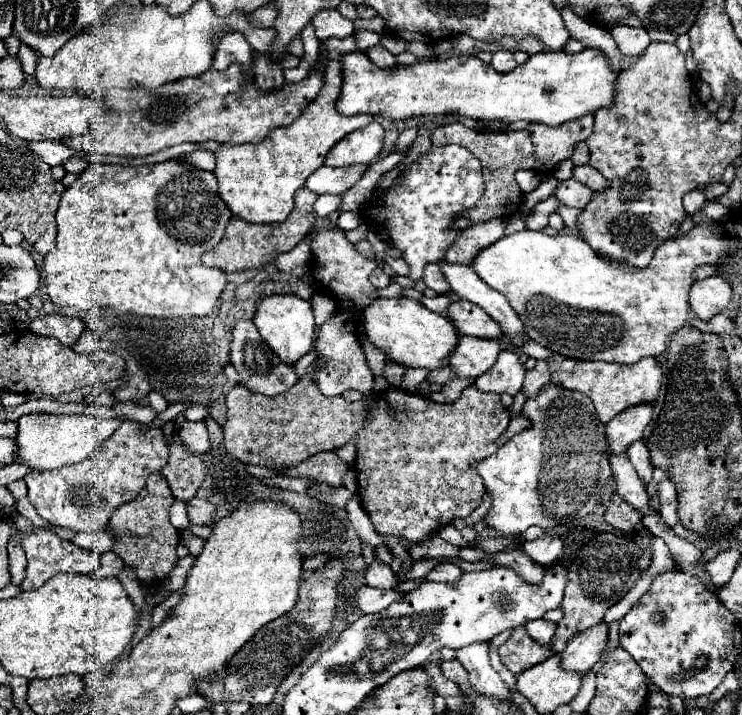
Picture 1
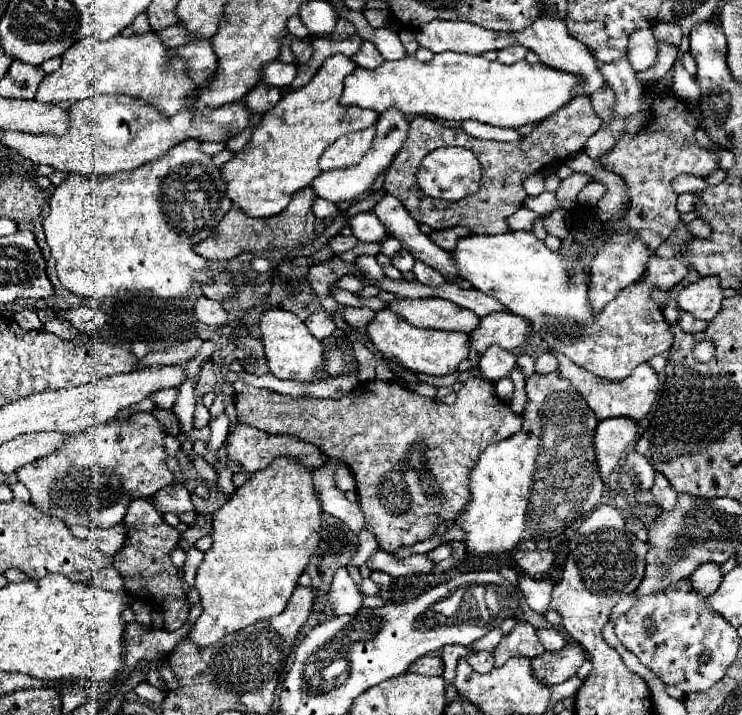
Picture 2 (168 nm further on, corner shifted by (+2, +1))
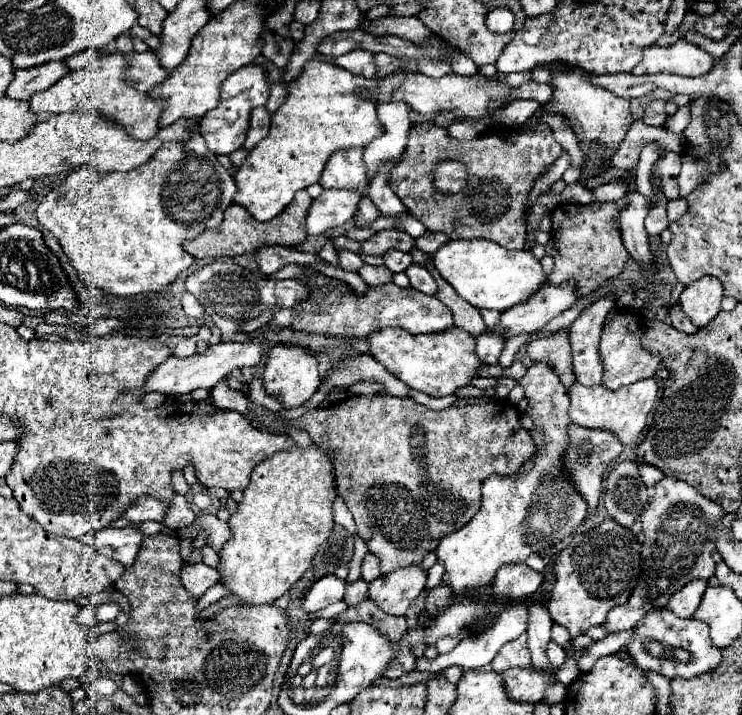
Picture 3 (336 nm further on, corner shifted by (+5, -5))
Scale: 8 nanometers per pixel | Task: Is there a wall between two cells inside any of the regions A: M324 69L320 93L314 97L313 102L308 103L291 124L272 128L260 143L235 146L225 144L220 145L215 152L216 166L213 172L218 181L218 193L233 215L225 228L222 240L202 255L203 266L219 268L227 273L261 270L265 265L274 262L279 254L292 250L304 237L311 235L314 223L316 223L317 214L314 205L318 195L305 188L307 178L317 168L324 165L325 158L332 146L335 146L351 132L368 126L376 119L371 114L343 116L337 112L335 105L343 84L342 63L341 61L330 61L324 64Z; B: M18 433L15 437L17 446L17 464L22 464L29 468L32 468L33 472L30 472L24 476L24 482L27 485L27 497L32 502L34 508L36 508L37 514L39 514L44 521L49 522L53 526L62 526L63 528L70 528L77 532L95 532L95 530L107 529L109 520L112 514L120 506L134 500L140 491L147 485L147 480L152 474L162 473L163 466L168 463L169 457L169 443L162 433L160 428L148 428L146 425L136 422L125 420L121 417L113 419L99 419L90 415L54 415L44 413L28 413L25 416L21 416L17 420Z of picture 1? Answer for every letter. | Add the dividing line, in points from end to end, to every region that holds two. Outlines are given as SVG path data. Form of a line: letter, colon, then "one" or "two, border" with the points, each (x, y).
A: two, border (304, 187), (300, 187), (293, 194), (293, 207), (281, 221), (253, 223), (233, 215)
B: two, border (124, 419), (105, 442), (81, 461), (53, 469), (33, 471)

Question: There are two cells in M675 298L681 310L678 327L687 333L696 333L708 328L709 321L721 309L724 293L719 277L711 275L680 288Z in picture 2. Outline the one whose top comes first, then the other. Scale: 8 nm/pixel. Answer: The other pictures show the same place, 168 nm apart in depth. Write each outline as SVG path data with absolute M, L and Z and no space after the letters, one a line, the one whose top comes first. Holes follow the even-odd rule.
M711 275L680 288L675 298L681 312L691 313L696 319L709 322L721 309L724 293L719 277Z
M681 312L677 321L678 327L687 333L696 333L708 328L709 322L698 320L691 313Z

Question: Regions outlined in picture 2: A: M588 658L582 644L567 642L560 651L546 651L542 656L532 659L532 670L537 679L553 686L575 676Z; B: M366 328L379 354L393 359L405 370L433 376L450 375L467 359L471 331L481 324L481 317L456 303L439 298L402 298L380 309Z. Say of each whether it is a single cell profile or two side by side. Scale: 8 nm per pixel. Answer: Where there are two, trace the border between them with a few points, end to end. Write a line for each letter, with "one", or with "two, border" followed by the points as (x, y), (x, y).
A: one
B: two, border (386, 306), (416, 326), (462, 331), (467, 334)

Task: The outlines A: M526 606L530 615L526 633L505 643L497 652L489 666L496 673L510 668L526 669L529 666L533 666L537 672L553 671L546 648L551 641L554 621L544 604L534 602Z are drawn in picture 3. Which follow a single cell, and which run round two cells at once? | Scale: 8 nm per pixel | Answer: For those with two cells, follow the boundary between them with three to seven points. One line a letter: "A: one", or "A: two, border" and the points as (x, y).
A: two, border (526, 633), (528, 649), (531, 665)

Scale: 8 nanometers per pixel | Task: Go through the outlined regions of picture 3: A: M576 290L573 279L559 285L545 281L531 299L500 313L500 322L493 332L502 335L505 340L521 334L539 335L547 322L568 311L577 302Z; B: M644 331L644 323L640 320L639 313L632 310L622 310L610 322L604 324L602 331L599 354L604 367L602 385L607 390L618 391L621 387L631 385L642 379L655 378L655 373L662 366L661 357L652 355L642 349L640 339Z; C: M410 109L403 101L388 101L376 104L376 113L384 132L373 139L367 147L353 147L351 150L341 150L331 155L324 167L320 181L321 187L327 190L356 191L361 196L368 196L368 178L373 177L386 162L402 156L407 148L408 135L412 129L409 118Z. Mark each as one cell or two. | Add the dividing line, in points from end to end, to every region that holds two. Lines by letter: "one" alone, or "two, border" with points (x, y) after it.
A: one
B: one
C: two, border (364, 148), (362, 158), (368, 177)

